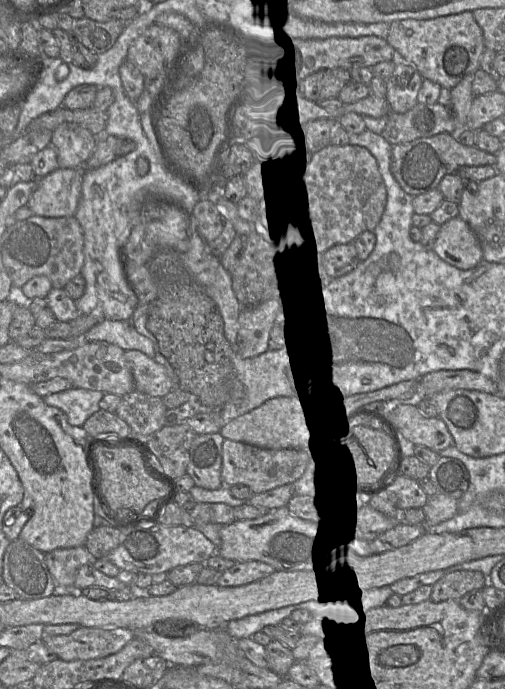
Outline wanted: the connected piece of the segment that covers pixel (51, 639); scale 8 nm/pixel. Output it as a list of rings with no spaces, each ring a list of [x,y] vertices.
[[[79,627],[68,635],[43,635],[41,641],[58,659],[75,661],[115,654],[134,638],[135,632],[123,627]]]

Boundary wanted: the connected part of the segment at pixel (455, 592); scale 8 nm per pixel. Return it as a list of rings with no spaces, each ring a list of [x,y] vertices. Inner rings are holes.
[[[458,570],[447,573],[433,586],[430,600],[442,602],[445,600],[459,600],[466,593],[483,589],[486,585],[484,575],[475,570]]]

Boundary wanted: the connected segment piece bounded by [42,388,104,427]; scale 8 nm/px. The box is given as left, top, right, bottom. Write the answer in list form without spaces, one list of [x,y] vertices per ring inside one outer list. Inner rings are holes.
[[[71,388],[42,398],[48,406],[63,411],[71,426],[82,427],[92,414],[100,410],[103,395],[101,391]]]

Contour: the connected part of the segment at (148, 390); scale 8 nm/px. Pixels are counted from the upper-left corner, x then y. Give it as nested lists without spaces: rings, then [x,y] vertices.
[[[138,350],[125,351],[130,366],[135,391],[162,398],[174,389],[174,383],[166,369]]]

